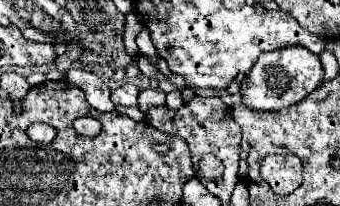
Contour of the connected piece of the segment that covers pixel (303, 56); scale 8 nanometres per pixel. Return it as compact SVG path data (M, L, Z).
M285 46L281 50L273 50L269 54L261 54L255 66L245 74L241 82L239 94L243 96L243 104L257 112L281 110L285 106L297 104L307 94L311 94L323 80L323 68L319 56L301 48L301 46Z

